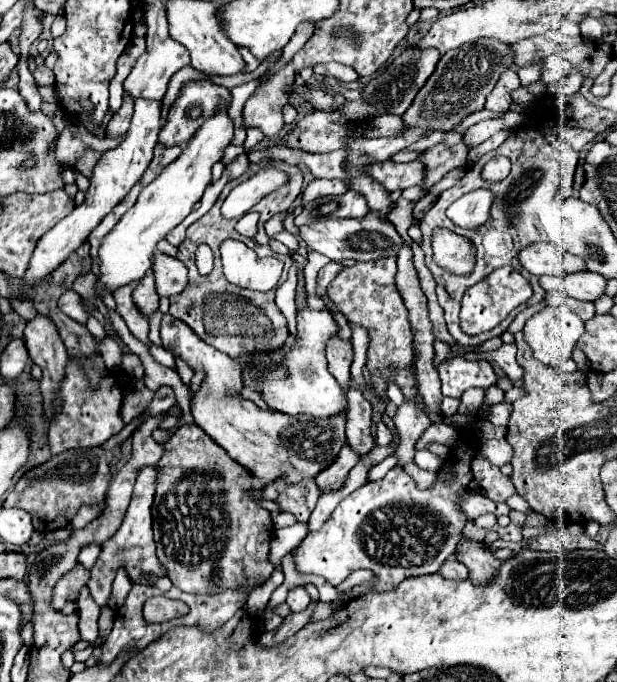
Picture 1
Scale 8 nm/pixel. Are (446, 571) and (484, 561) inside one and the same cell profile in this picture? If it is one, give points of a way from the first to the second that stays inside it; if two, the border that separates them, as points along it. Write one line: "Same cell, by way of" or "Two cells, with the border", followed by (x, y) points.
Two cells, with the border (454, 556), (457, 558), (457, 561), (460, 561), (461, 563), (463, 563), (463, 565), (466, 565), (469, 568), (469, 578)

